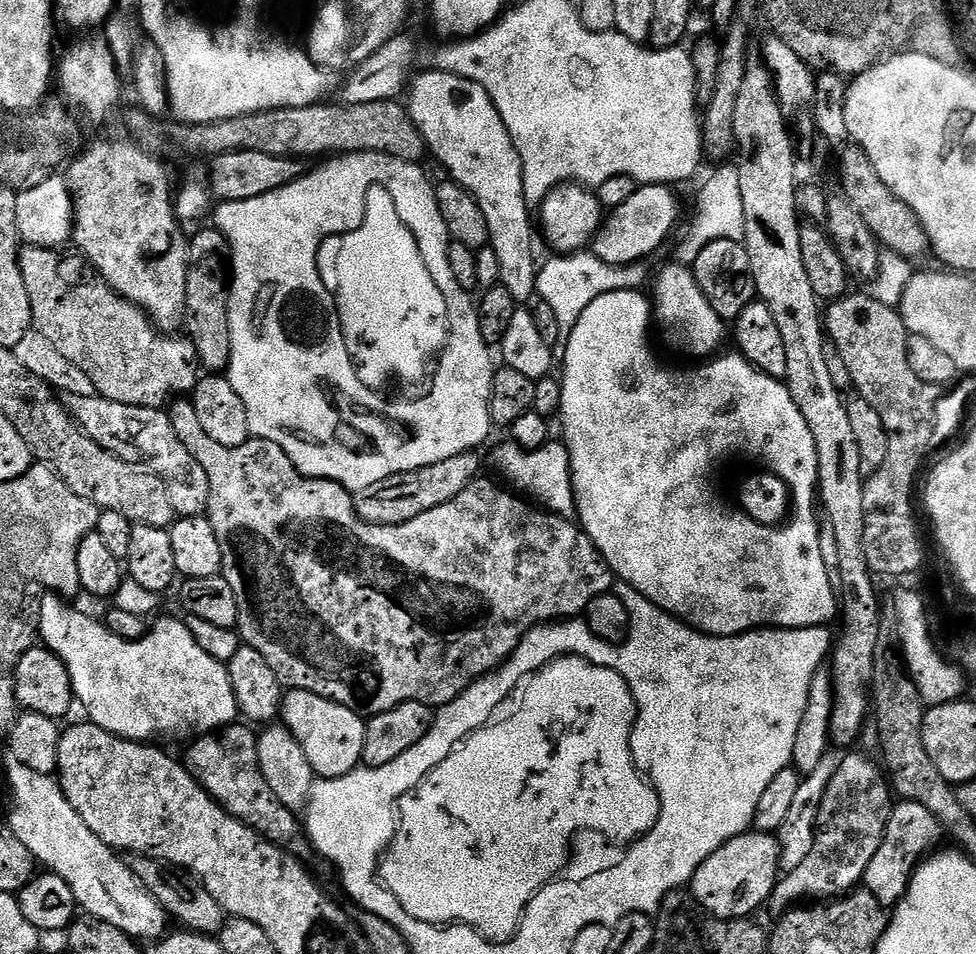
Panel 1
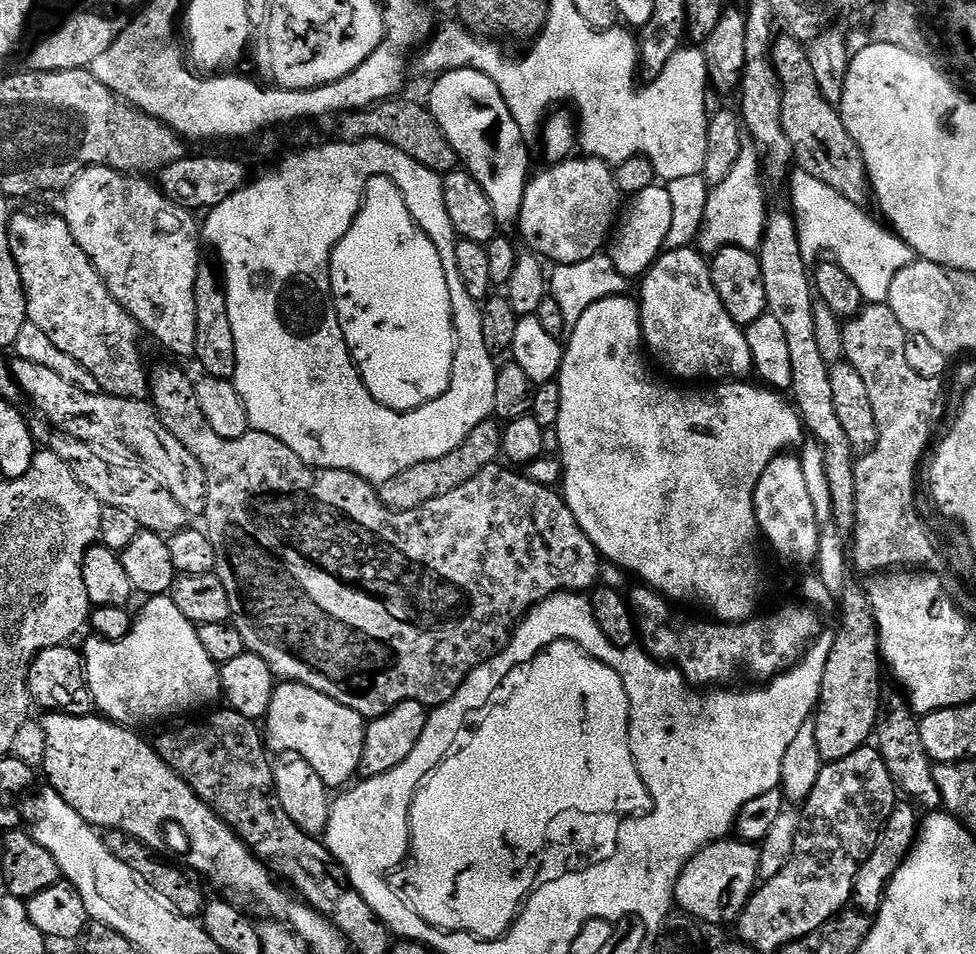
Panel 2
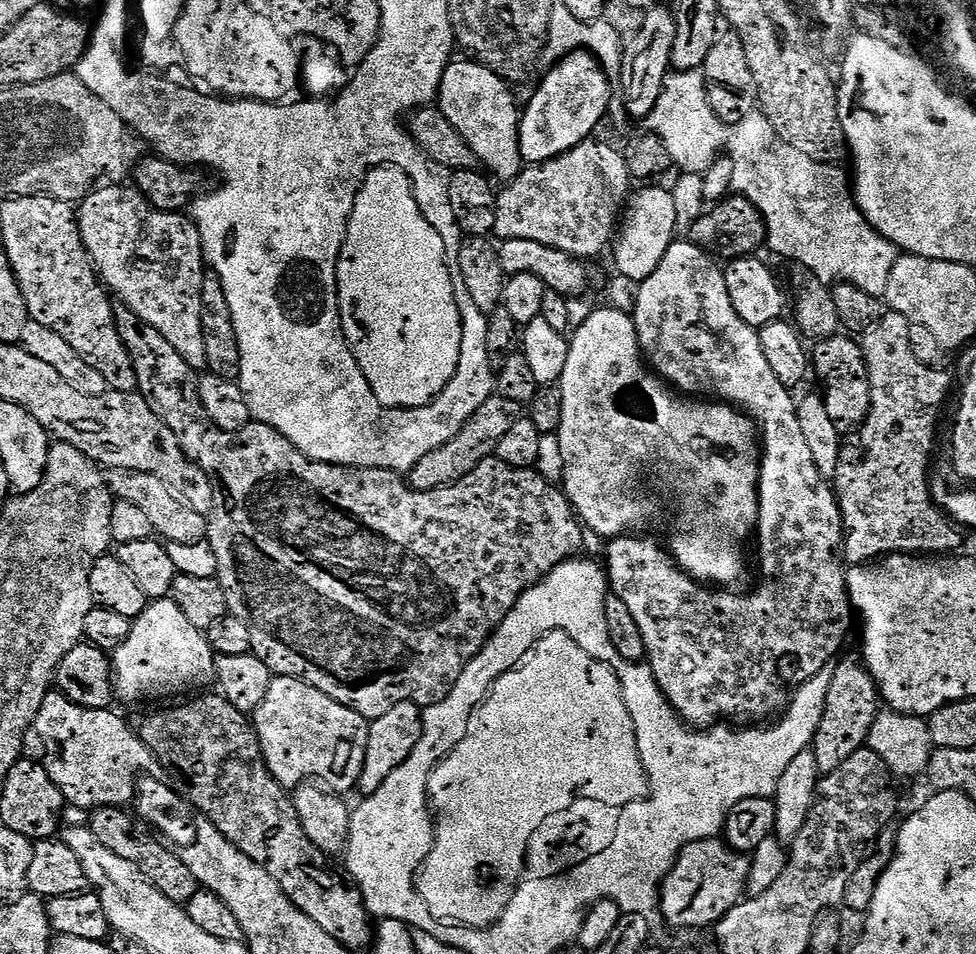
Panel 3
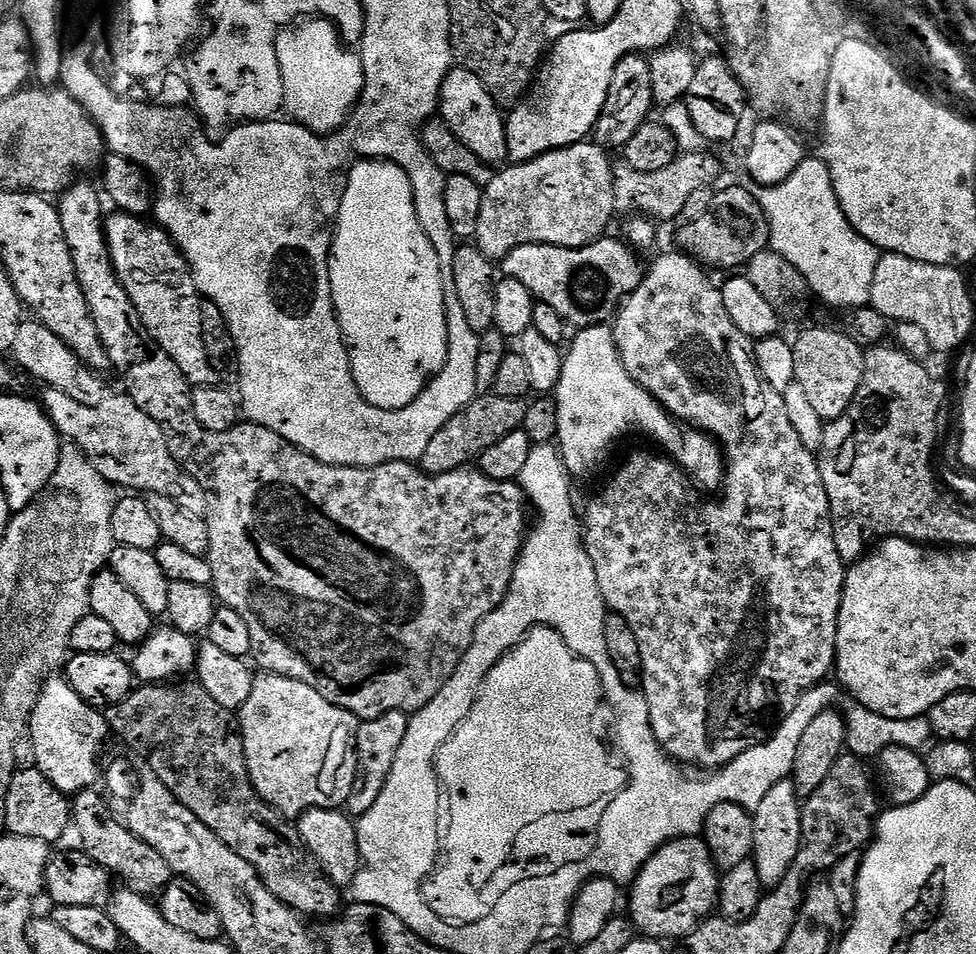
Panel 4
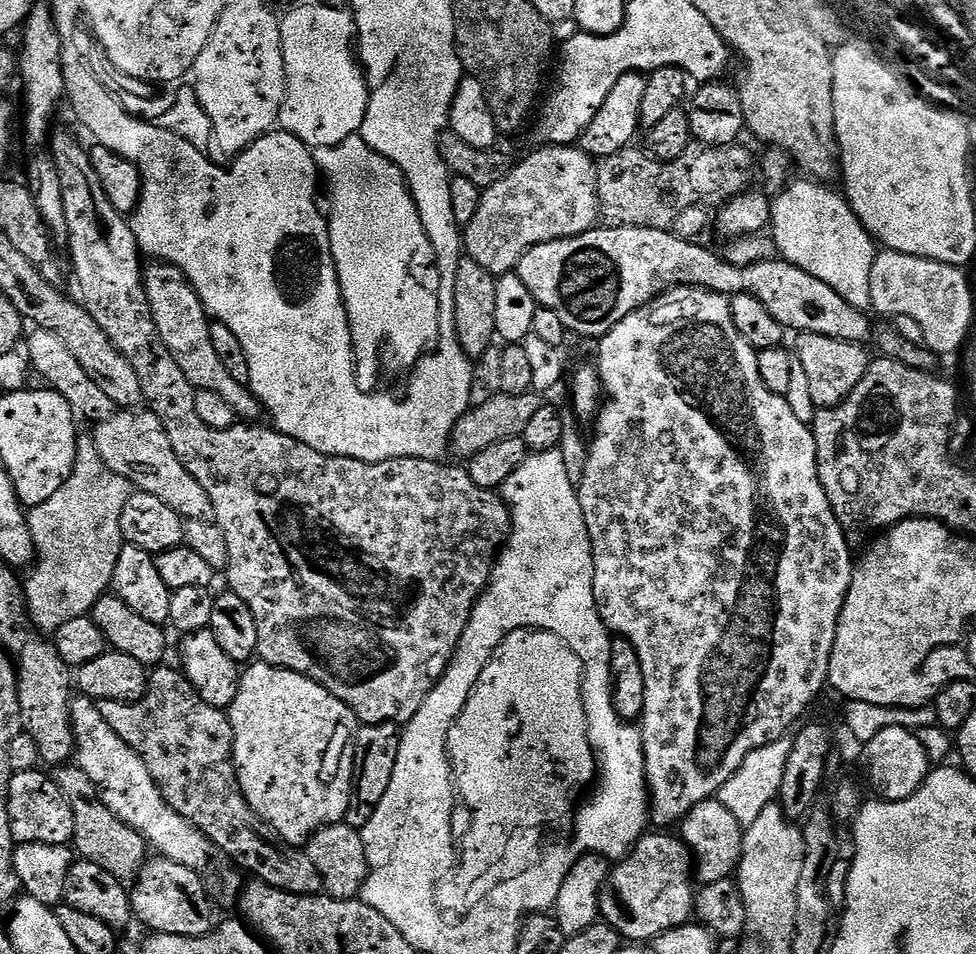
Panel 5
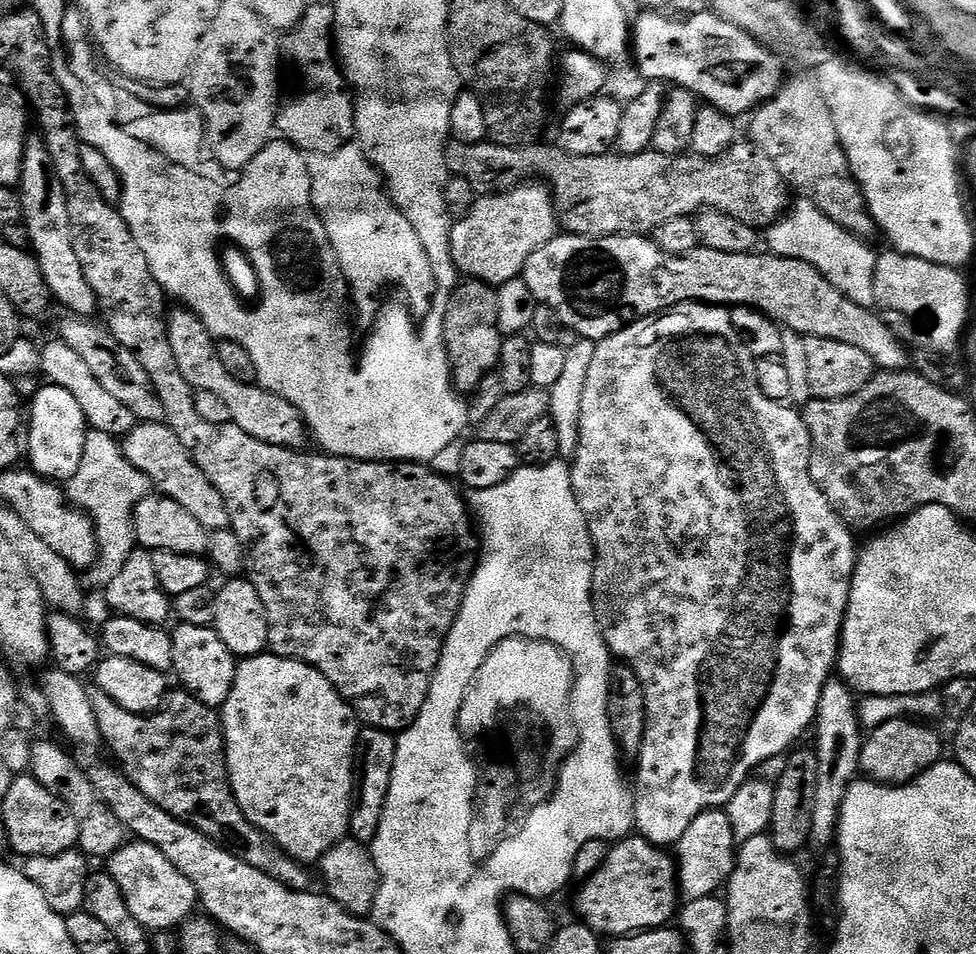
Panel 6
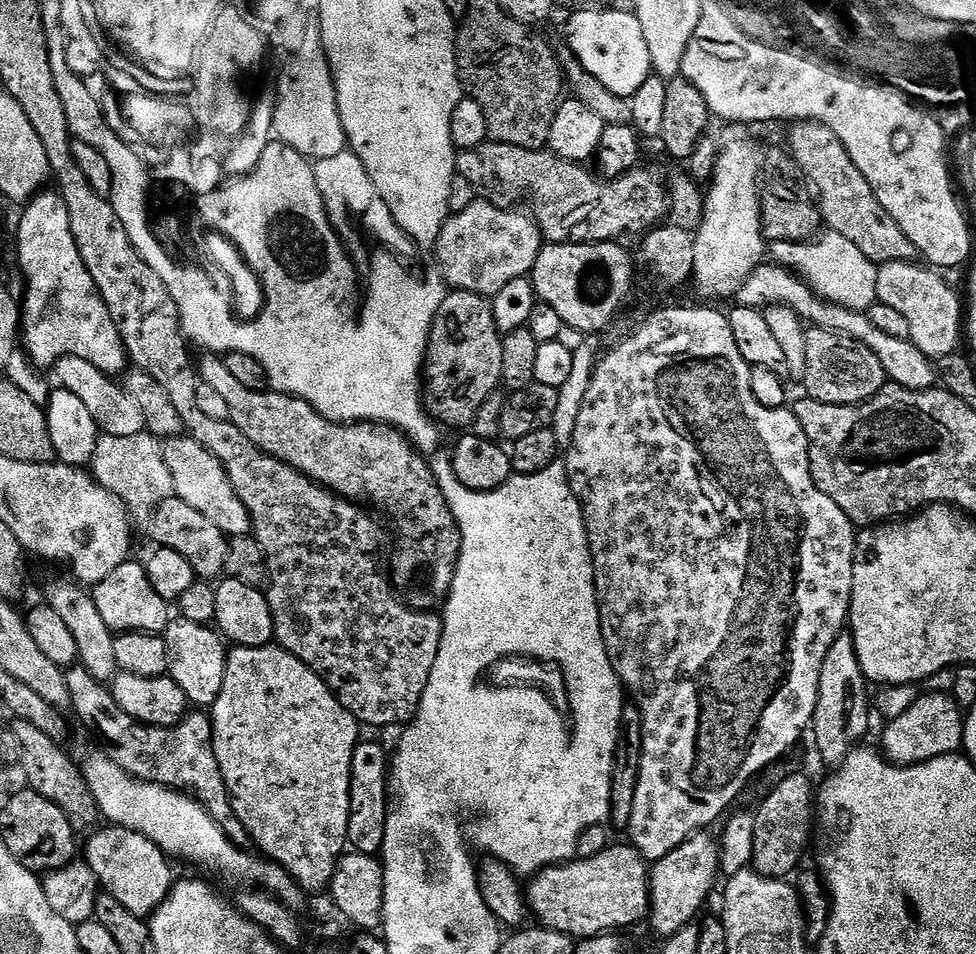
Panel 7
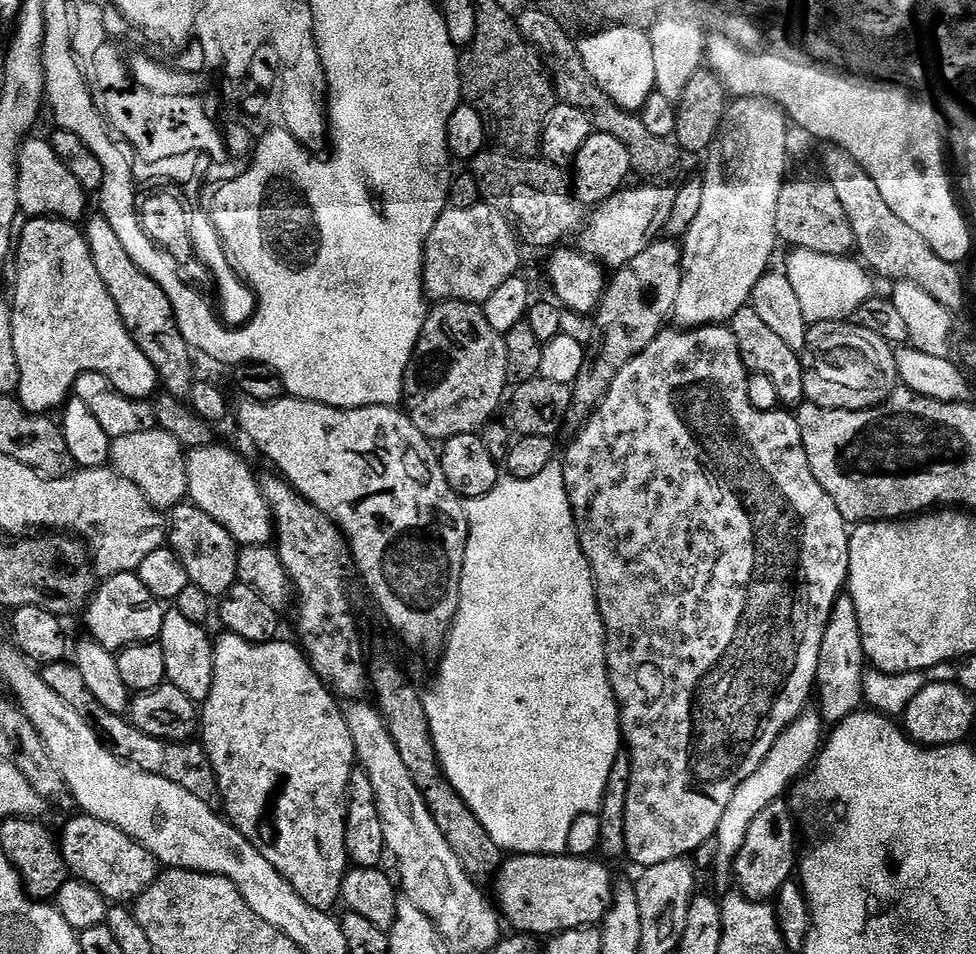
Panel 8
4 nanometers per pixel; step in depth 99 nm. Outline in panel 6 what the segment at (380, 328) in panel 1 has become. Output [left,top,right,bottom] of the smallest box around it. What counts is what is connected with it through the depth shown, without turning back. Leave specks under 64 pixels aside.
[307,142,436,317]

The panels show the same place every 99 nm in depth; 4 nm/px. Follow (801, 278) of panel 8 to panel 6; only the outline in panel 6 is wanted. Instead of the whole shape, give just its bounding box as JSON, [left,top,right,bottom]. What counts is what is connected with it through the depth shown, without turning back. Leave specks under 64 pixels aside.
[766,199,877,308]

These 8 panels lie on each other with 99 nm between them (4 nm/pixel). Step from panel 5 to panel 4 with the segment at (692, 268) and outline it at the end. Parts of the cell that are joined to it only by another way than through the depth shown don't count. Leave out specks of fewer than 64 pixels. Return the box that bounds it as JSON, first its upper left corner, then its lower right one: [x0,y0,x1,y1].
[503,239,645,329]

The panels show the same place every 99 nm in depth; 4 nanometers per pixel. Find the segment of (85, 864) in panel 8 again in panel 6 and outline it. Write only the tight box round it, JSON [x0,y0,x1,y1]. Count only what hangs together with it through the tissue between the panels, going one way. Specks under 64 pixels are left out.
[106,839,198,933]

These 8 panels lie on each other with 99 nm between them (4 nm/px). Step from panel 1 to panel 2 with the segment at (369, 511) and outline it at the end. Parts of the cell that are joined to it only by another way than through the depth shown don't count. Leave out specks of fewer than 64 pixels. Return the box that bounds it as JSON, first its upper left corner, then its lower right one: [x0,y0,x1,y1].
[378,419,502,510]

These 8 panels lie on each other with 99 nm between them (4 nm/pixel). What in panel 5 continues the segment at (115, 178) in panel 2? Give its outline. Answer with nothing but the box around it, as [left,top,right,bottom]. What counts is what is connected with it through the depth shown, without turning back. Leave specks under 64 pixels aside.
[144,262,262,421]

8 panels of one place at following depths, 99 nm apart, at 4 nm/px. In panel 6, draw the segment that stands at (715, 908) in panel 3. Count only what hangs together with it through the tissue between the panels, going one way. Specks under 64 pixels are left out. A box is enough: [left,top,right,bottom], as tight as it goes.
[576,834,678,938]

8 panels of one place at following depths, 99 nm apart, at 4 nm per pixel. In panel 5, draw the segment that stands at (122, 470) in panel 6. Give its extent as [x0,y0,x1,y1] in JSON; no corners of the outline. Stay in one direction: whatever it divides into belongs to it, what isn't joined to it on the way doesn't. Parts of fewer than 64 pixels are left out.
[23,435,133,634]

